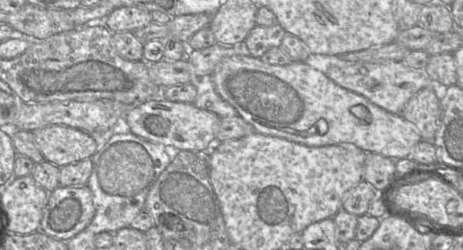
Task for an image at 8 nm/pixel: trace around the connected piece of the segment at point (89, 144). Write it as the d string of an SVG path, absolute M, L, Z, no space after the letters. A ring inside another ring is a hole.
M49 125L33 133L44 160L58 167L91 158L100 146L91 134L64 125Z

